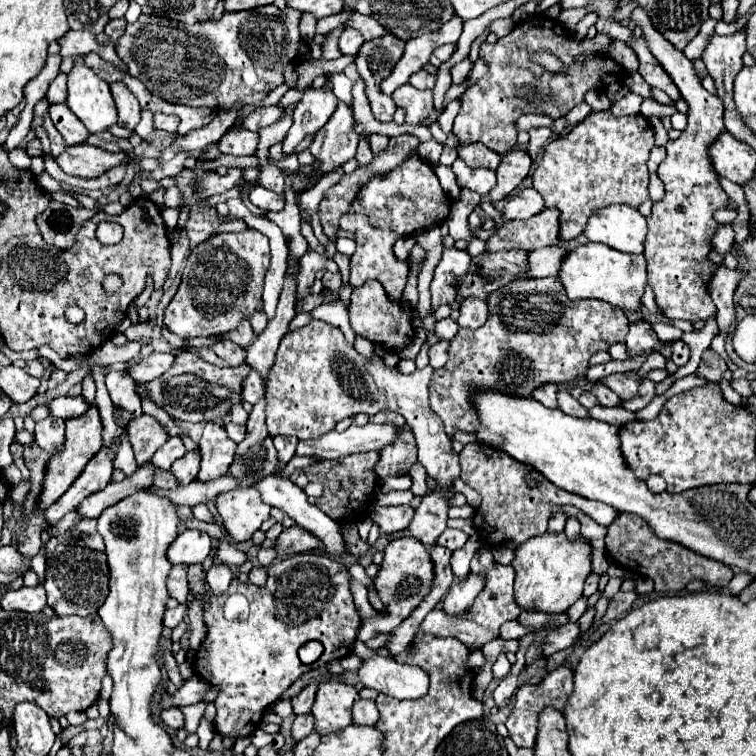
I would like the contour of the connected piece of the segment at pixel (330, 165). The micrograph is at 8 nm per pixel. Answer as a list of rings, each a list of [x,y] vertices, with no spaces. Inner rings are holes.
[[[340,102],[330,122],[322,130],[318,130],[314,142],[308,148],[318,162],[314,174],[318,178],[326,176],[340,168],[344,162],[348,162],[350,158],[354,158],[358,138],[360,136],[354,132],[352,108]]]

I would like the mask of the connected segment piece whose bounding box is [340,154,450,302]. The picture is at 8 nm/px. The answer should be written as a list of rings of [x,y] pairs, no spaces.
[[[412,154],[406,162],[402,162],[402,166],[396,166],[388,174],[372,178],[366,186],[362,186],[362,192],[356,194],[350,210],[340,218],[340,228],[356,234],[356,252],[350,258],[350,284],[362,286],[368,280],[378,280],[384,284],[390,300],[398,302],[406,284],[408,262],[394,256],[394,242],[418,228],[444,222],[448,214],[448,198],[442,192],[432,166],[420,160],[418,154]]]

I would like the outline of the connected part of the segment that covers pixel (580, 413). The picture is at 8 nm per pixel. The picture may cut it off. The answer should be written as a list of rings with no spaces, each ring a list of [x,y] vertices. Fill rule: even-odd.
[[[558,388],[558,408],[564,410],[564,414],[576,416],[576,418],[586,418],[588,412],[584,406],[580,406],[578,400],[574,400],[566,388]]]

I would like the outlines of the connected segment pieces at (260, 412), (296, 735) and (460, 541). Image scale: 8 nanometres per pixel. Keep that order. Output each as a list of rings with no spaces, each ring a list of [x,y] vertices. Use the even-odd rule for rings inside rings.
[[[260,398],[258,404],[254,404],[254,408],[252,408],[252,412],[248,416],[248,422],[246,422],[248,434],[246,434],[246,440],[238,444],[236,454],[244,454],[250,446],[258,444],[262,438],[268,436],[268,430],[266,430],[266,424],[264,424],[264,418],[266,418],[264,408],[266,408],[266,398]]]
[[[304,714],[304,716],[296,716],[294,724],[292,724],[292,730],[290,730],[290,736],[294,742],[306,738],[310,732],[314,730],[314,716],[312,714]]]
[[[447,528],[438,537],[437,544],[441,546],[446,546],[446,548],[450,548],[451,551],[454,551],[456,550],[456,548],[464,546],[468,538],[469,536],[461,530]],[[450,542],[452,542],[452,544],[450,544]]]

